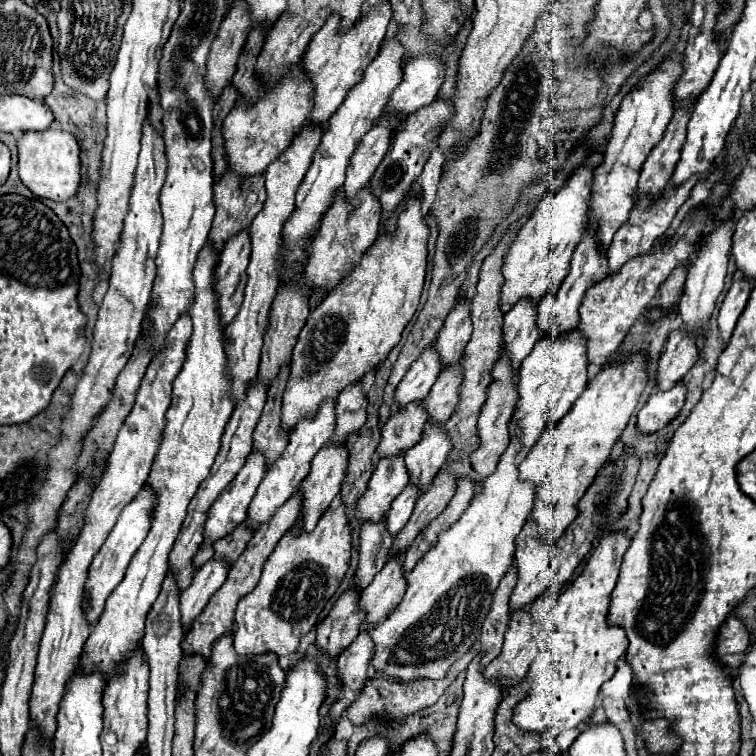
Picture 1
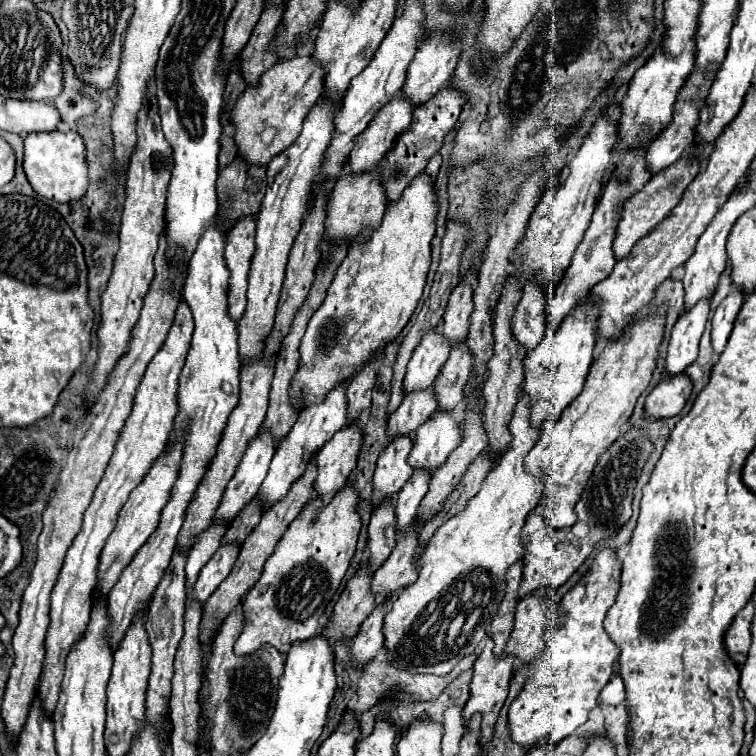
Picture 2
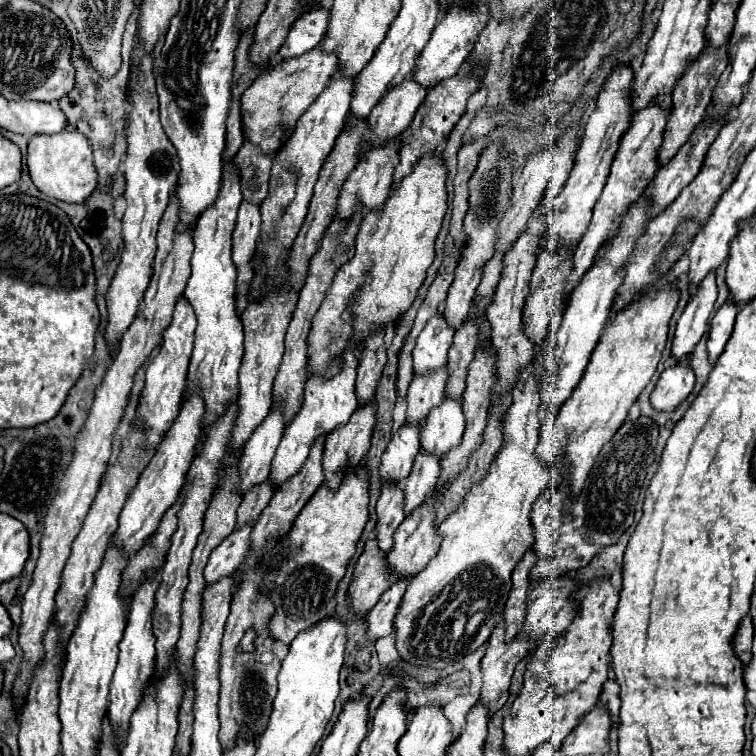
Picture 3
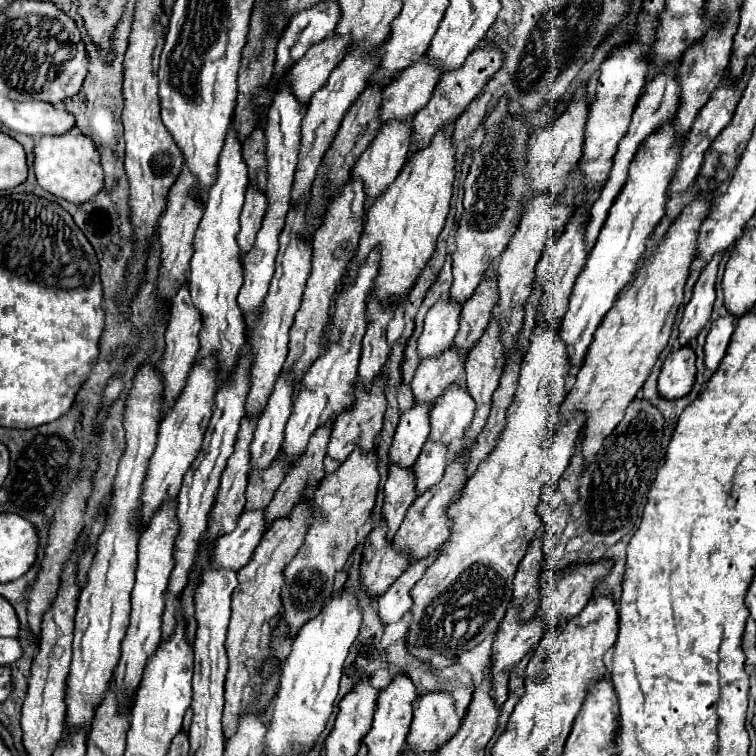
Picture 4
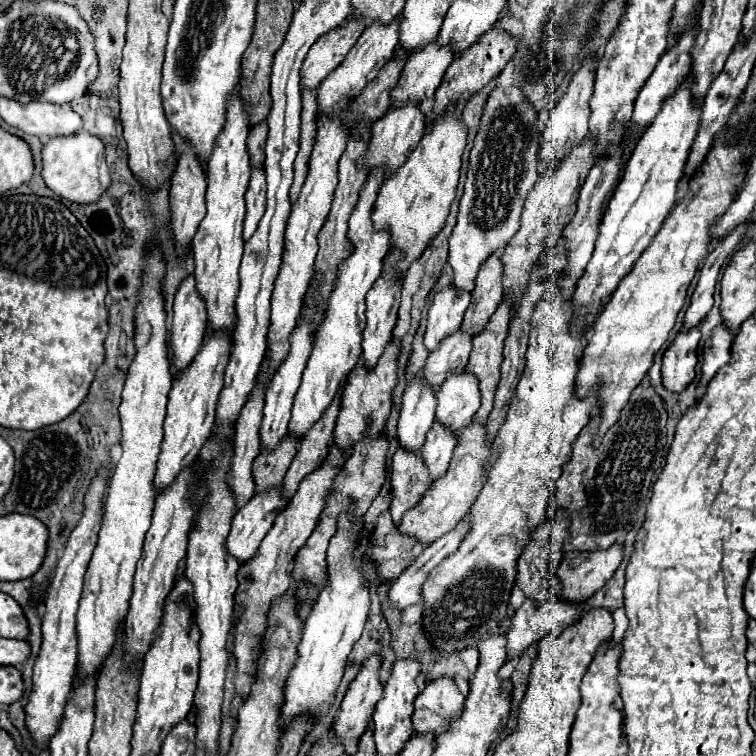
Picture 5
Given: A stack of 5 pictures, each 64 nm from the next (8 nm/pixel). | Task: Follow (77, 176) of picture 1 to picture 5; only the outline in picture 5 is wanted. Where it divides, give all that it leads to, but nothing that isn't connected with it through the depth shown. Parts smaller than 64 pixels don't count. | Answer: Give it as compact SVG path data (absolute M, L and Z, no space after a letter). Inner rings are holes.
M84 130L74 136L48 138L42 148L42 178L54 194L68 198L70 202L92 204L100 200L112 182L110 170L106 166L104 142Z

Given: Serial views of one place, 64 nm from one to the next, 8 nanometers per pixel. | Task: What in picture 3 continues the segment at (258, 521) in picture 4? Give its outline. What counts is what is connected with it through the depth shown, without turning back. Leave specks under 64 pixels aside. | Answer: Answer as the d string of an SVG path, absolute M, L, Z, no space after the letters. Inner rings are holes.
M256 522L244 524L240 530L226 536L210 554L210 560L204 570L206 584L212 584L212 580L218 580L220 576L230 576L238 570L238 566L246 560L250 552L250 536Z

